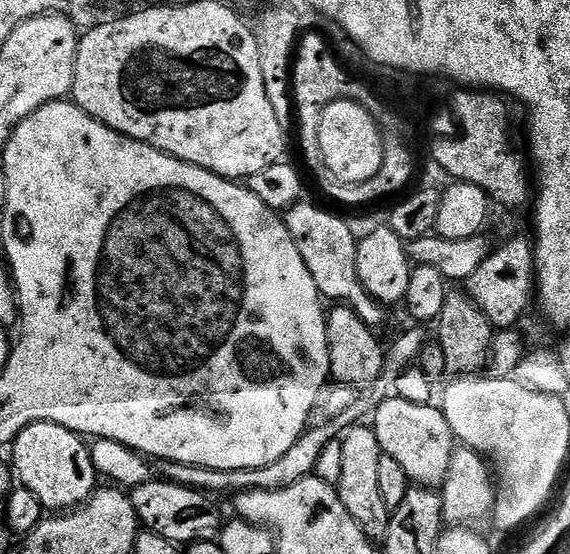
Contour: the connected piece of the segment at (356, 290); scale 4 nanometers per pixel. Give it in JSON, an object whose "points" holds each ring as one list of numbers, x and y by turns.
{"points":[[301,201,288,208,286,222,290,237,294,237,298,253,302,253,302,261,306,269,310,269,310,277,314,277,314,285,318,285,321,296,325,300,336,299,332,301,353,307,366,326,380,329,384,323,386,307,369,295,360,278,356,276,354,235,352,239,352,231,348,228,347,221,315,207,312,203]]}

